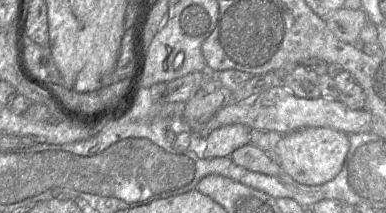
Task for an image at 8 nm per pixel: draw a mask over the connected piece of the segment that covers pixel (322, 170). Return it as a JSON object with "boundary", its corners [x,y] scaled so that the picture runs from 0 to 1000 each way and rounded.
{"boundary":[[[801,596],[733,634],[723,676],[731,803],[777,864],[819,873],[860,845],[886,793],[904,709],[902,629],[860,601]]]}

